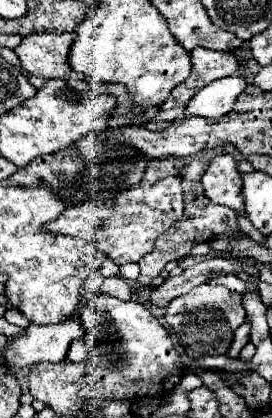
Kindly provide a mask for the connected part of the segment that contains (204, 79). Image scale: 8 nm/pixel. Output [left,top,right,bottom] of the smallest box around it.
[172,46,238,106]

